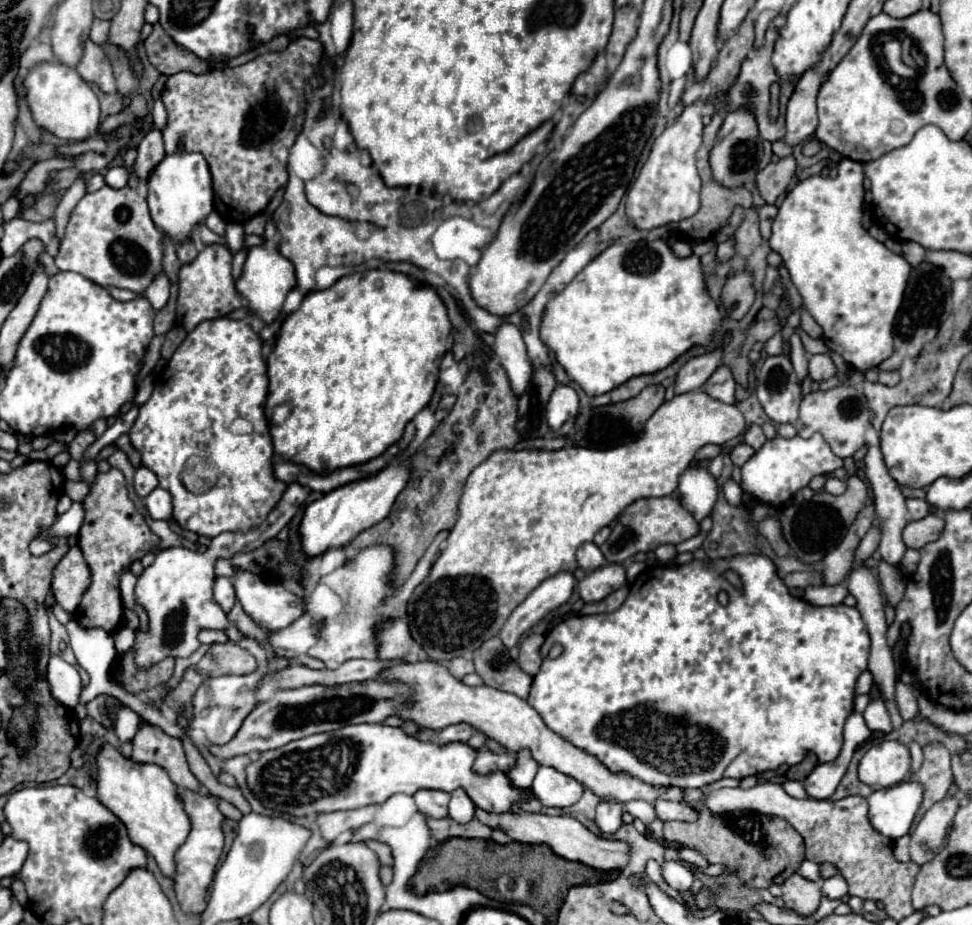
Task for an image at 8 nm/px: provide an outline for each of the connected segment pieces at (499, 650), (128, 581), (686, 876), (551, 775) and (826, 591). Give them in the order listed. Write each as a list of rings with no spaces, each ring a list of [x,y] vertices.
[[[498,637],[484,641],[484,645],[474,651],[474,665],[476,673],[488,687],[528,699],[532,677],[520,669],[516,659],[510,657],[510,651]]]
[[[126,571],[120,579],[120,591],[122,591],[122,601],[124,601],[124,607],[126,609],[132,609],[132,611],[138,611],[136,607],[136,595],[134,595],[134,587],[136,587],[136,577]]]
[[[666,861],[662,865],[662,875],[664,875],[666,883],[680,893],[686,893],[692,887],[692,881],[694,881],[692,873],[686,867],[682,867],[680,863],[674,863],[674,861]]]
[[[540,767],[532,783],[532,791],[546,807],[570,807],[582,797],[584,789],[586,787],[574,777],[564,775],[554,767]]]
[[[846,581],[838,585],[818,585],[804,589],[804,599],[812,605],[836,605],[842,603],[846,595],[848,595]]]

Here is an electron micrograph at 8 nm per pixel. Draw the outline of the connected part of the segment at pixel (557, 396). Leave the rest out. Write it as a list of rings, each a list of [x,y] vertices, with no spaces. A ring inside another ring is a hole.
[[[556,385],[548,405],[546,421],[552,431],[558,431],[570,417],[578,413],[578,395],[570,385]]]

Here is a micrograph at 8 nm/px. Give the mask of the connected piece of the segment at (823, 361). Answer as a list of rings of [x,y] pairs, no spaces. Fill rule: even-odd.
[[[828,353],[822,355],[812,355],[810,357],[810,365],[808,365],[808,373],[814,381],[824,381],[830,379],[836,373],[836,367],[832,363],[832,357]]]

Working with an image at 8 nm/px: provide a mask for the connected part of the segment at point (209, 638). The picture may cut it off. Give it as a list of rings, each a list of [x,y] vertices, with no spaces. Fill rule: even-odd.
[[[202,629],[202,631],[198,633],[198,639],[200,639],[202,643],[206,643],[206,645],[226,643],[226,641],[228,641],[228,637],[226,637],[224,631],[210,631],[210,629]]]

